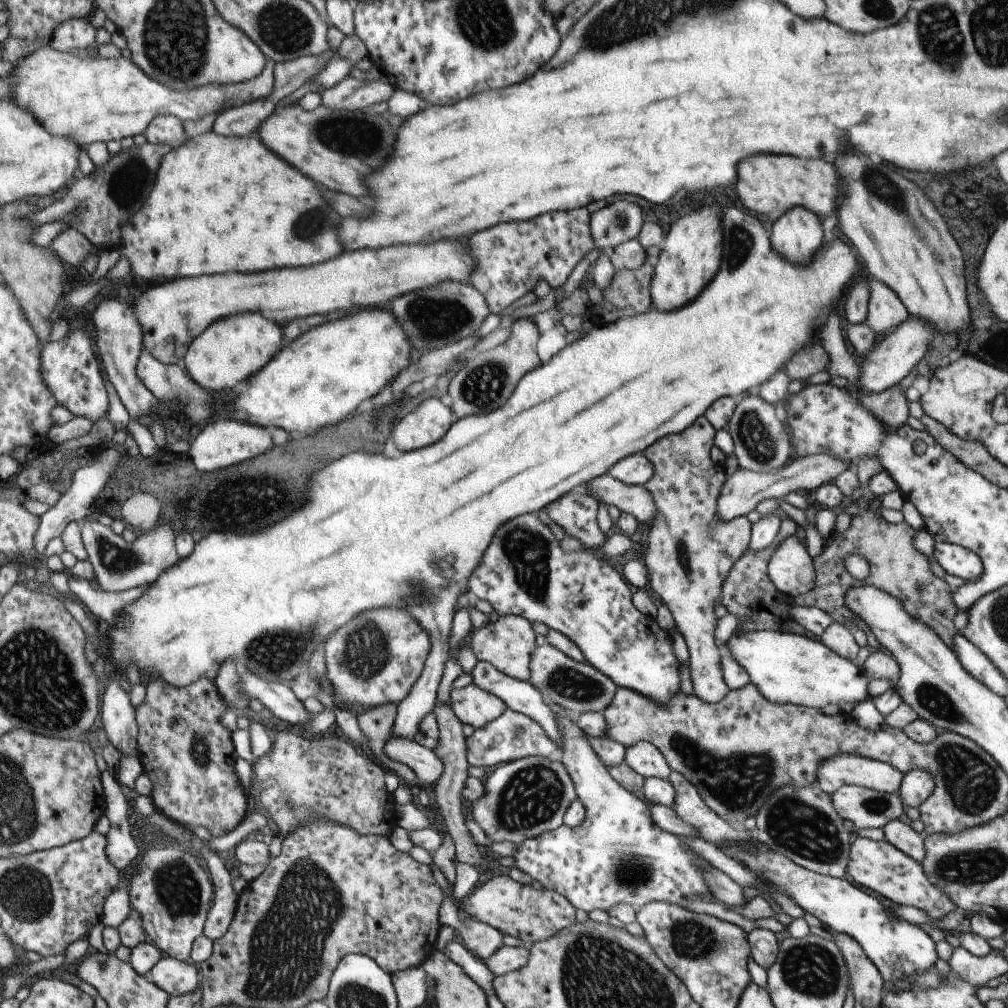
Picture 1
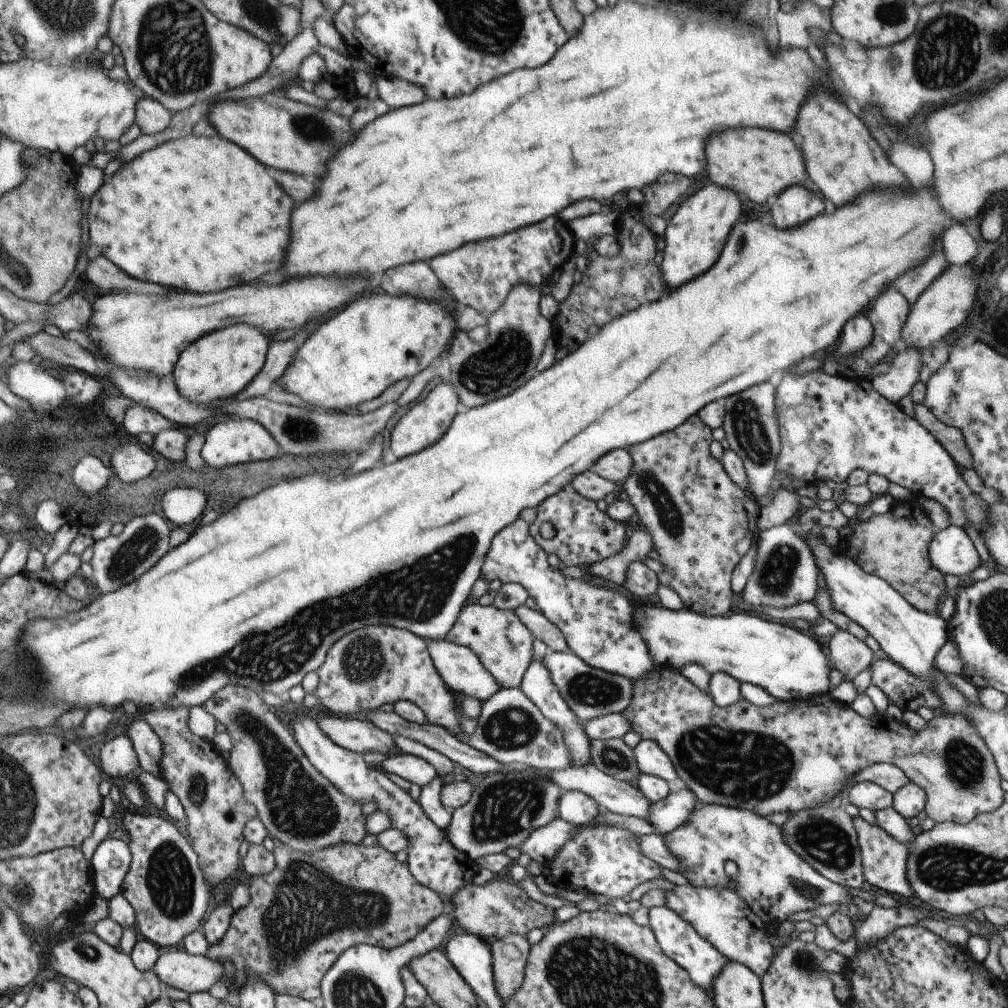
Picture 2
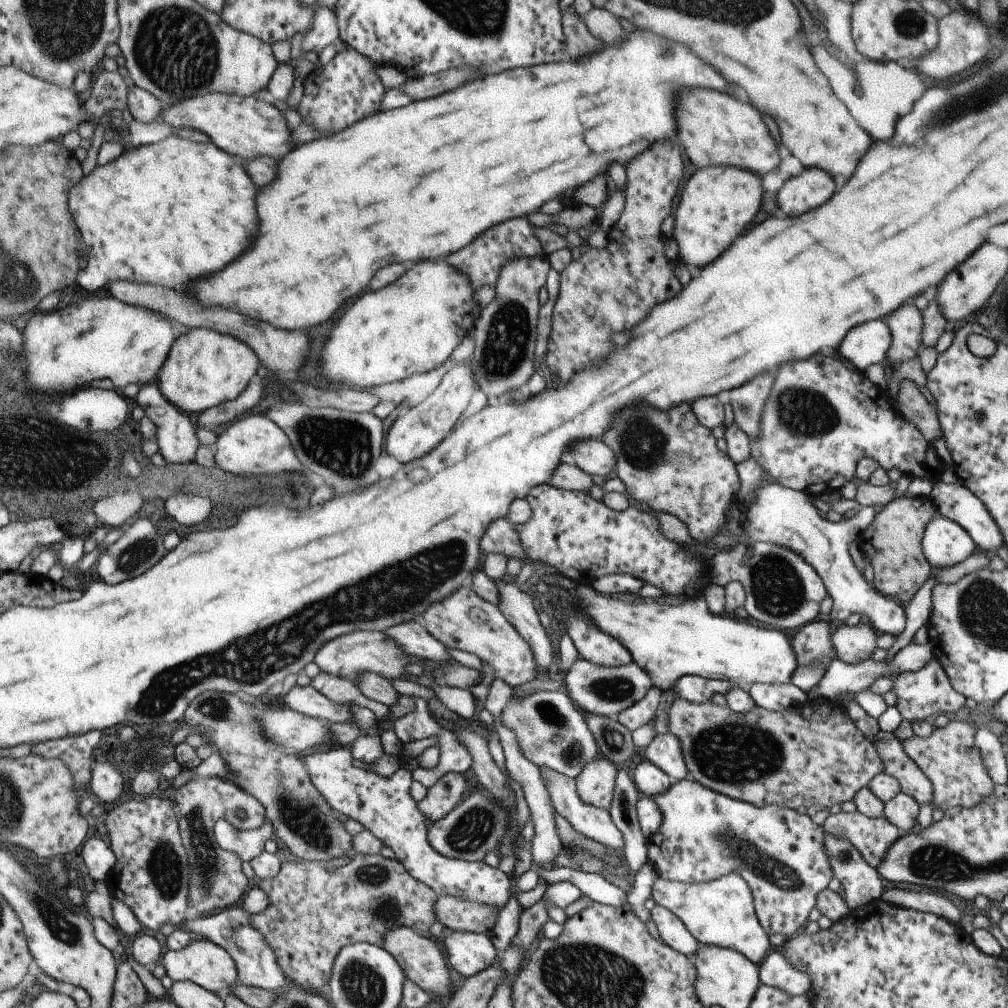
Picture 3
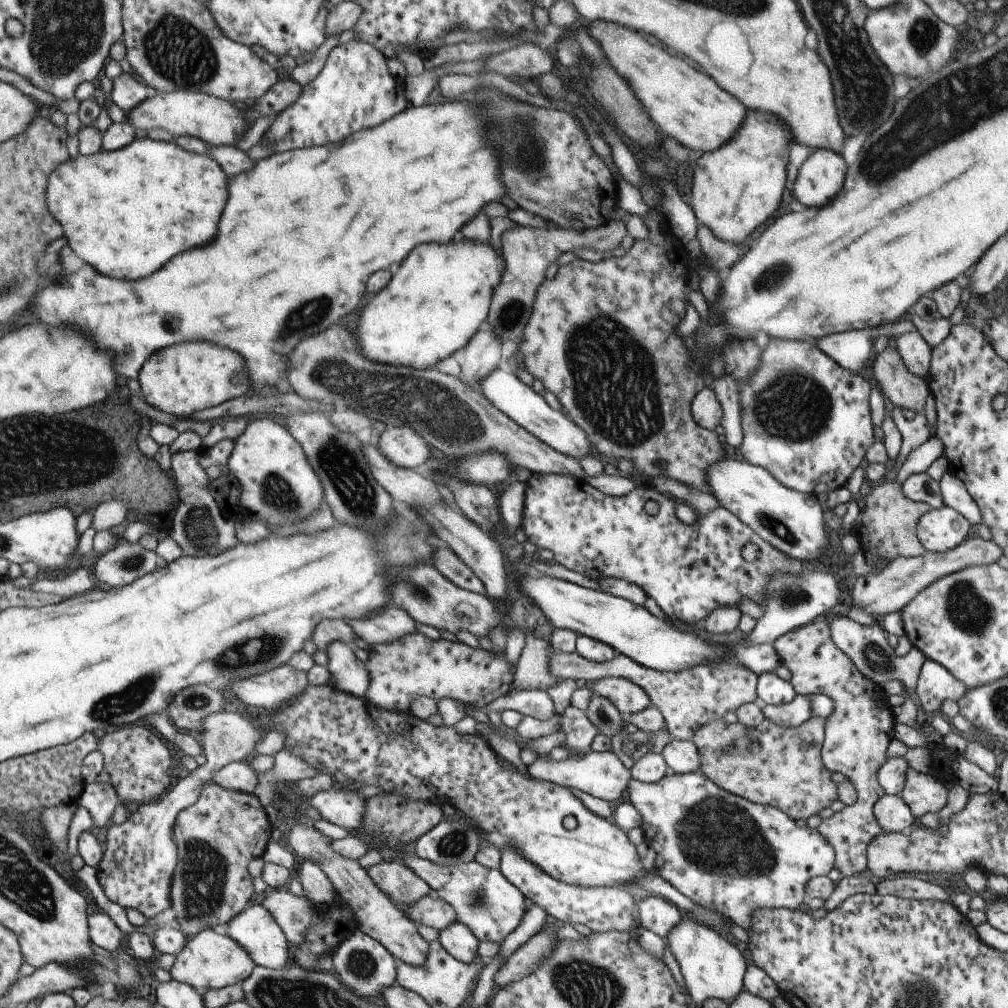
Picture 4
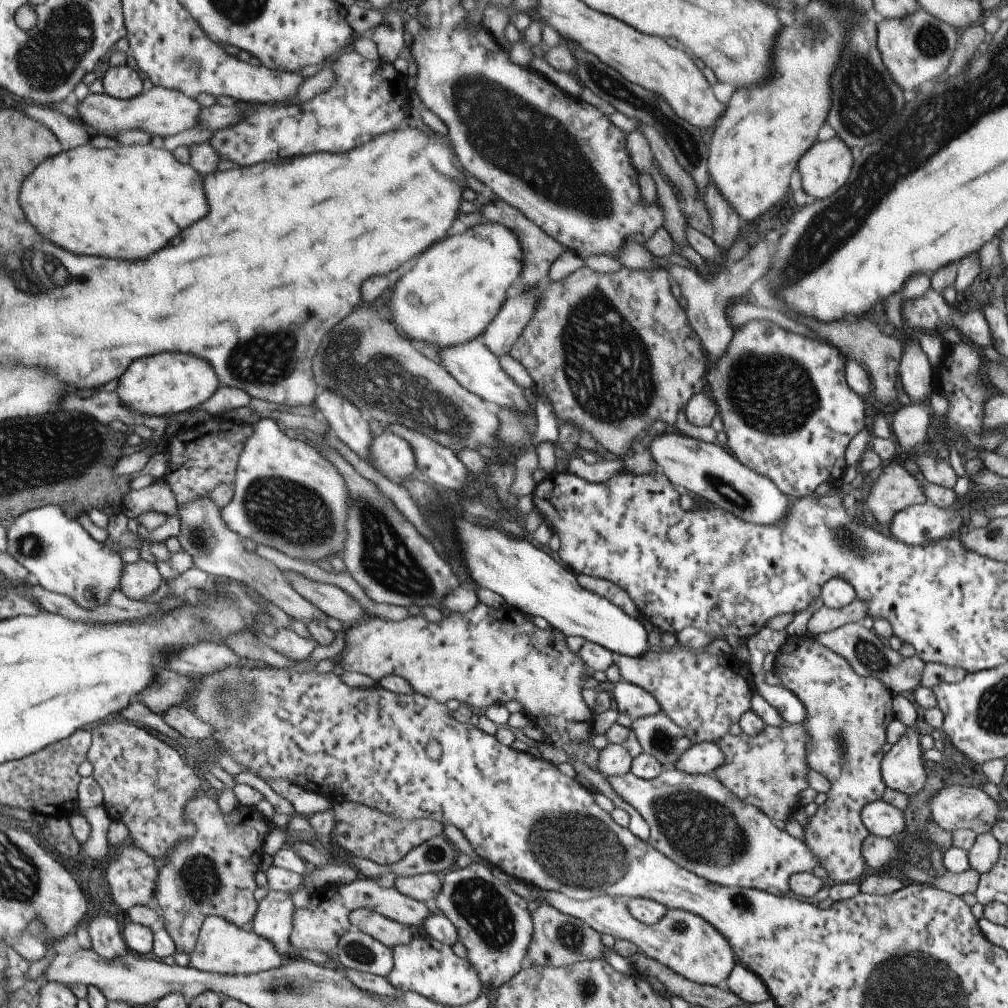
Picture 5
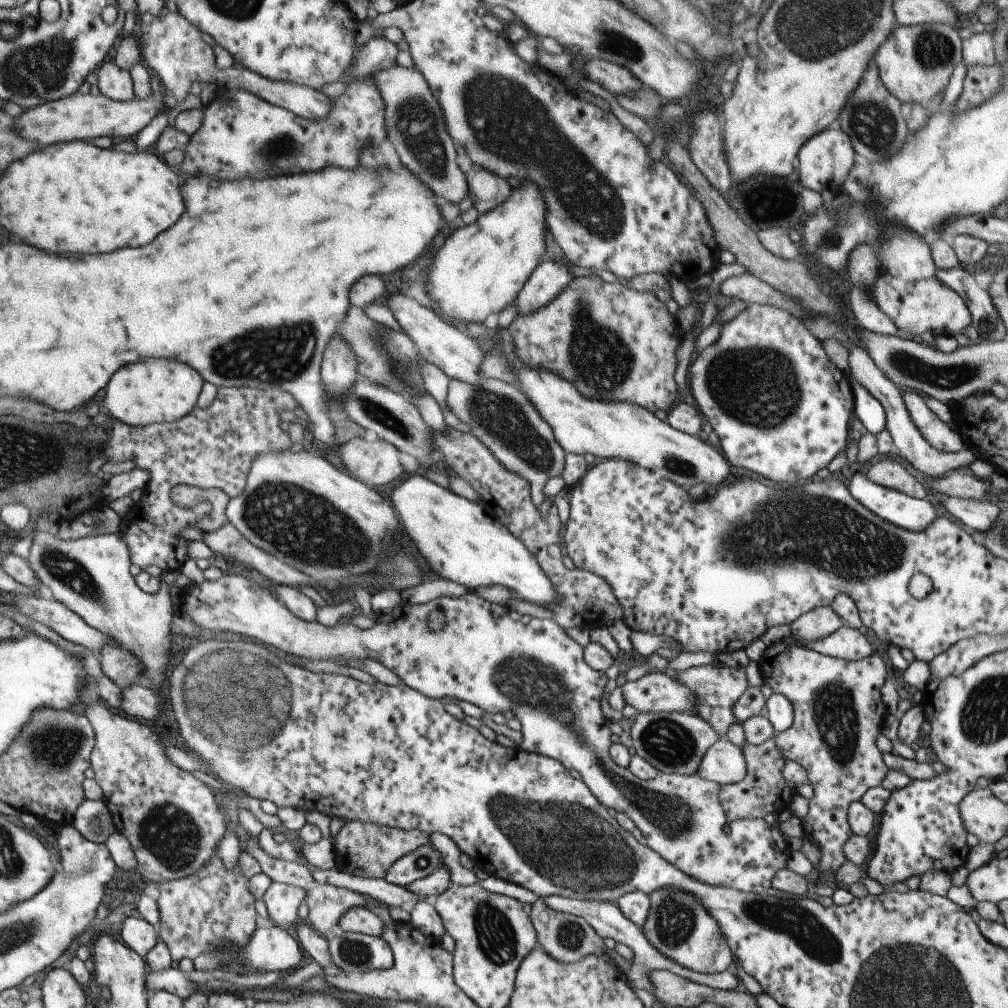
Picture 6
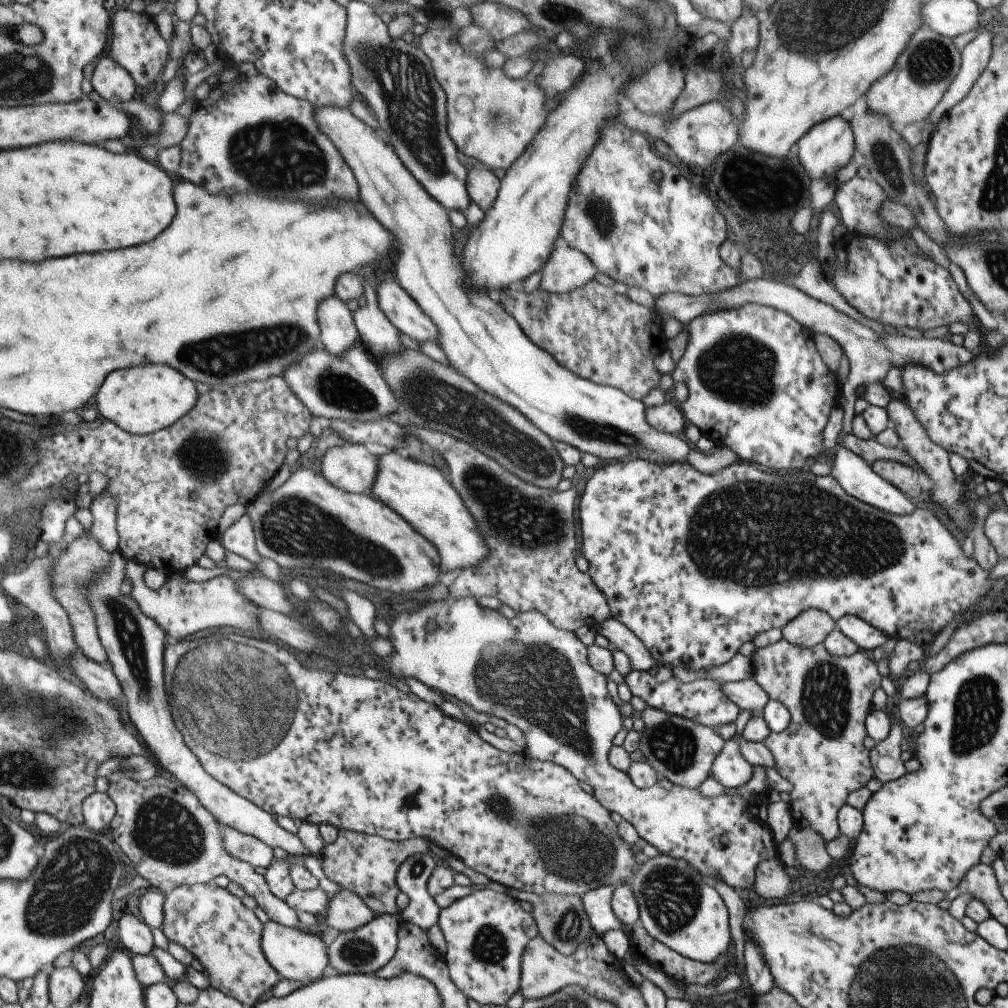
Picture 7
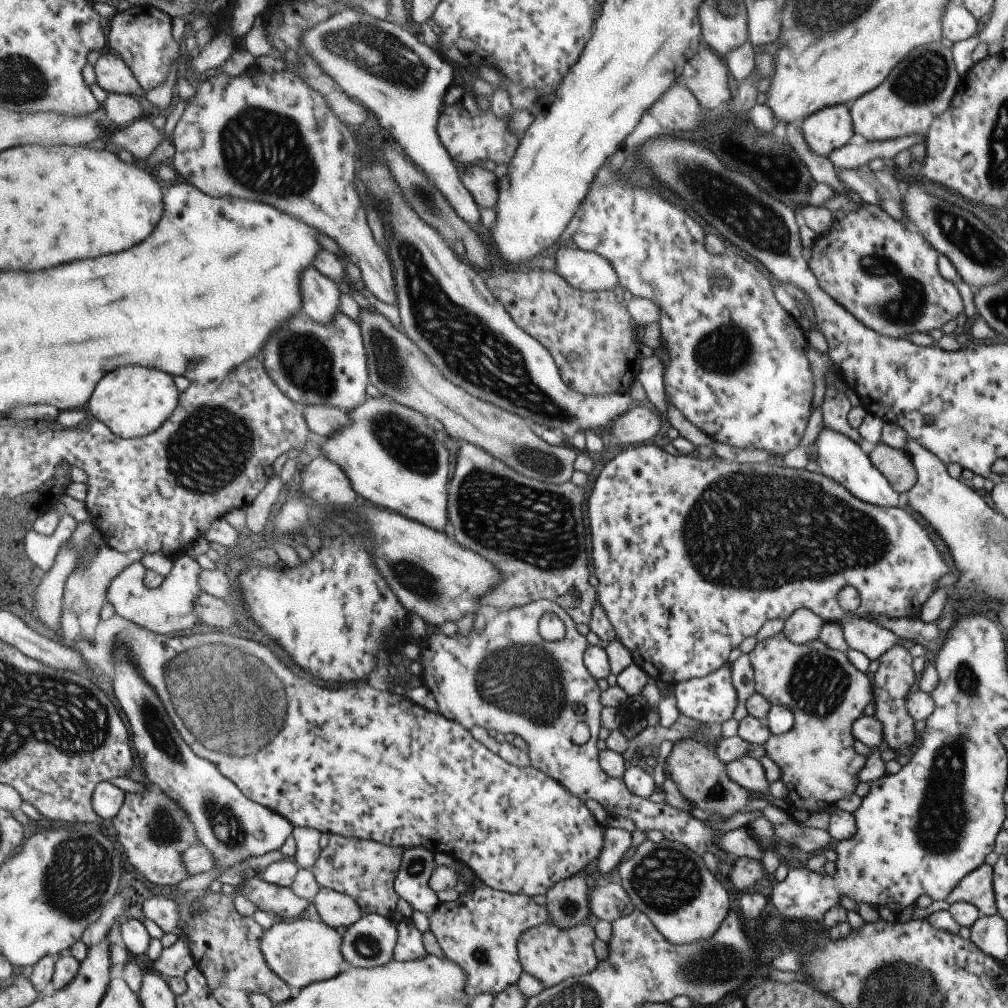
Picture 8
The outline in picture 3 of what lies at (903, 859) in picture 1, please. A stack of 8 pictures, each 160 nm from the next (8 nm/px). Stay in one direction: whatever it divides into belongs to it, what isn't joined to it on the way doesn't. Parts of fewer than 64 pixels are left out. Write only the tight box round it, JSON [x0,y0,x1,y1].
[821,811,902,870]

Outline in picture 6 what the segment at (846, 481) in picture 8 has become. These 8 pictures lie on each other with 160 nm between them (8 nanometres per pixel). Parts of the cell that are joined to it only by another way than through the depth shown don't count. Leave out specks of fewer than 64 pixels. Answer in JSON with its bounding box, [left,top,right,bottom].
[846,471,935,532]

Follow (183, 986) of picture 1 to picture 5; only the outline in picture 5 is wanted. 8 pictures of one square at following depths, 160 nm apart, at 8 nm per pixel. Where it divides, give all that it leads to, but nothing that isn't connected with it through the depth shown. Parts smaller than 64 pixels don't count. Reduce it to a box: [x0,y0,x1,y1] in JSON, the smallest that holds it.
[189,915,285,975]

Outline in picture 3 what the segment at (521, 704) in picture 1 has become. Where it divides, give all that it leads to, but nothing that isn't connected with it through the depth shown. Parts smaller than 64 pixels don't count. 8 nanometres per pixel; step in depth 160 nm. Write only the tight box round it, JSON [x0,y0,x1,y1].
[382,621,453,664]

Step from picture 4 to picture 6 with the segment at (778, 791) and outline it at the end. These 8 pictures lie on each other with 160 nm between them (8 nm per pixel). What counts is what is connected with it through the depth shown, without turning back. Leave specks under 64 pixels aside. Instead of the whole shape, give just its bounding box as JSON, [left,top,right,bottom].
[718,738,797,819]

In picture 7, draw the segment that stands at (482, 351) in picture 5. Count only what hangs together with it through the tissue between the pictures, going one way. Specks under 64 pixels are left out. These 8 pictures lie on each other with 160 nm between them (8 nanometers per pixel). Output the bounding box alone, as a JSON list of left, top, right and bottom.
[375,279,437,343]

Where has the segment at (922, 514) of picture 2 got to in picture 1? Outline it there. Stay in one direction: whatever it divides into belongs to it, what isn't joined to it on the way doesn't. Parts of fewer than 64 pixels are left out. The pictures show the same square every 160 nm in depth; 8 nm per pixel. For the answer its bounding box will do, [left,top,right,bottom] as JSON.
[789,508,957,650]

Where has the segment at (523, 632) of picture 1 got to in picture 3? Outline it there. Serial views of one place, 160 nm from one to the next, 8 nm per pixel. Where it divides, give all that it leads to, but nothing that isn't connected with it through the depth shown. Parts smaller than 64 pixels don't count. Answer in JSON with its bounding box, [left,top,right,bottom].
[420,587,537,686]

